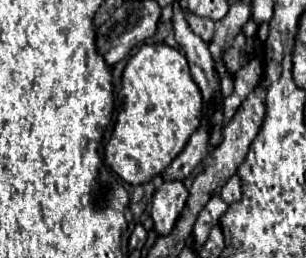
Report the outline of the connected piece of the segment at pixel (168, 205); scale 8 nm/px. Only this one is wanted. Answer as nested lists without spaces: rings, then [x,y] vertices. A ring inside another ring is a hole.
[[[165,180],[161,188],[155,190],[153,194],[153,208],[151,216],[155,222],[155,232],[157,234],[169,234],[171,228],[177,222],[177,216],[181,214],[185,200],[187,200],[187,188],[181,180]]]

